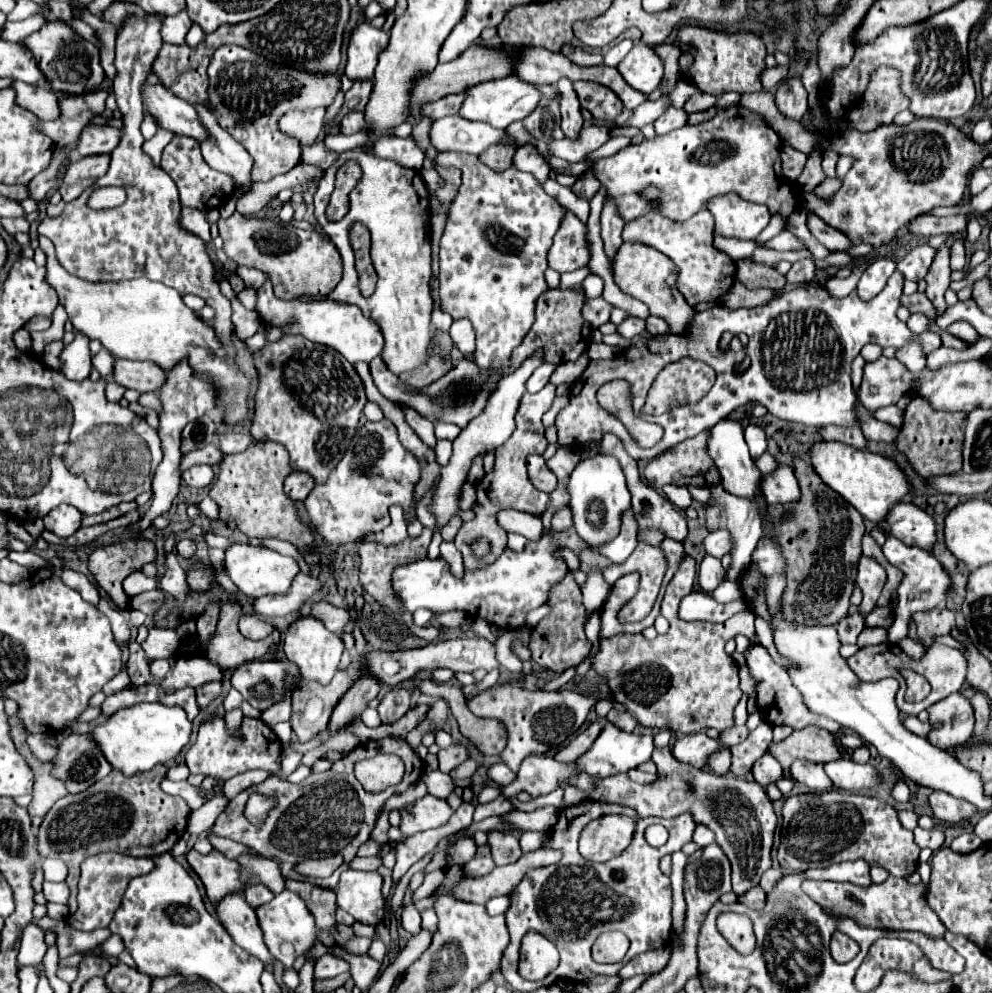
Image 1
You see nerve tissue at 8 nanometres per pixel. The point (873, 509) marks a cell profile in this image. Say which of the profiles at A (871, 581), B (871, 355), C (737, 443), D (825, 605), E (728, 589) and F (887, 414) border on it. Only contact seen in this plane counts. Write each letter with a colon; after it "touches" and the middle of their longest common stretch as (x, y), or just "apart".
A: apart
B: apart
C: apart
D: touches (835, 491)
E: apart
F: apart

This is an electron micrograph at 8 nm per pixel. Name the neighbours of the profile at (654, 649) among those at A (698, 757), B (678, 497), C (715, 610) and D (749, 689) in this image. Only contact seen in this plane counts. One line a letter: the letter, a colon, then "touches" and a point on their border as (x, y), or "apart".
A: touches (695, 733)
B: apart
C: touches (703, 620)
D: touches (739, 681)

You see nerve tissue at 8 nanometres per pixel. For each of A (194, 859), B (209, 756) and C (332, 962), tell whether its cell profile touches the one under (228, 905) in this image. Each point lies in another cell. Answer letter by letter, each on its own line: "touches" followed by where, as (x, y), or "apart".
A: touches (227, 895)
B: apart
C: apart

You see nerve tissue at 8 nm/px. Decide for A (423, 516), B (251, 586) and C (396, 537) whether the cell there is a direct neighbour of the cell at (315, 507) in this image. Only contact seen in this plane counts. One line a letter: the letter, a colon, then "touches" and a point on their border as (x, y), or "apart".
A: touches (413, 510)
B: apart
C: touches (390, 520)

